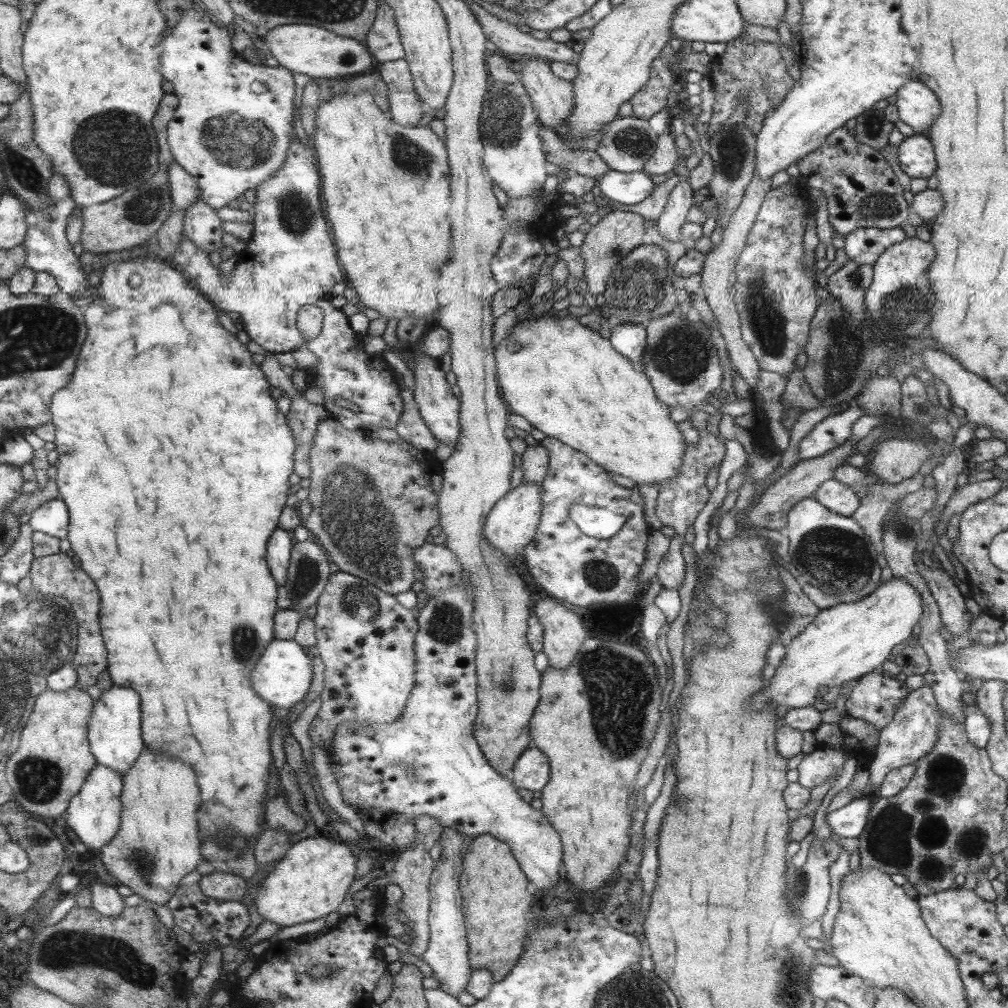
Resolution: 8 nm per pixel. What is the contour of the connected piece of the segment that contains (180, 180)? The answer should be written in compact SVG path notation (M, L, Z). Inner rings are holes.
M174 160L168 166L169 188L172 188L173 204L185 212L201 198L196 180L187 174Z

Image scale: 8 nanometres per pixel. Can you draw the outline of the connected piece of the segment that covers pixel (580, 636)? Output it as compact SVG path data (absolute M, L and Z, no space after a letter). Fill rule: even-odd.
M548 595L537 599L533 612L543 627L543 640L540 651L547 657L551 667L563 671L576 658L577 651L580 650L580 646L584 643L585 636L587 636L579 616L575 616L573 612L569 612L569 610L561 608L559 604L555 604L555 599Z

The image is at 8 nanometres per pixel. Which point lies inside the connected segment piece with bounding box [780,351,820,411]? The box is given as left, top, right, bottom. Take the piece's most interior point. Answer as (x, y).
(797, 394)

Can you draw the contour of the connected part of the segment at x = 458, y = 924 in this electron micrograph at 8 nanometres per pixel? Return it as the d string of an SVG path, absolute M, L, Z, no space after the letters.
M445 827L438 838L441 851L434 863L429 884L428 910L429 938L427 950L420 960L431 968L432 977L439 982L439 988L449 996L456 997L466 990L472 969L468 961L468 943L464 927L463 897L460 893L460 874L463 867L462 834L451 827Z

